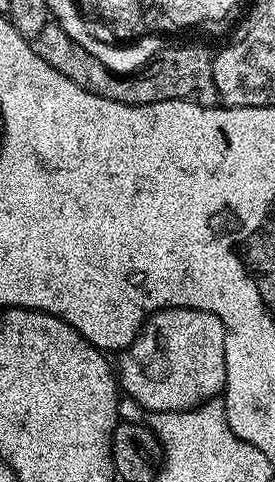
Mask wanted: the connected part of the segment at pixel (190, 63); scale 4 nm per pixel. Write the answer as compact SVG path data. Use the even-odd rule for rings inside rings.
M54 23L41 30L41 35L33 38L33 48L53 71L61 71L65 79L73 79L77 87L89 91L93 95L101 95L101 99L113 99L113 103L122 105L152 105L162 101L188 101L208 107L220 104L217 83L213 83L213 67L211 66L212 50L203 45L179 45L176 49L164 48L161 56L150 65L143 66L138 73L121 74L109 71L101 59L89 55L85 47L80 47L61 31Z

